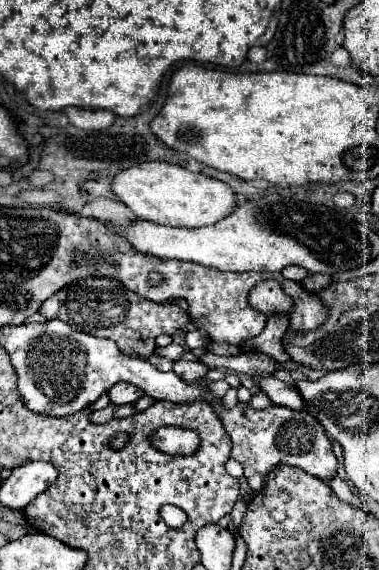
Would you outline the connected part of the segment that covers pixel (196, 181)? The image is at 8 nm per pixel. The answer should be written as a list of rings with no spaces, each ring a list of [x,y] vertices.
[[[150,161],[124,169],[112,181],[114,193],[124,205],[128,205],[138,219],[146,219],[158,225],[170,227],[204,227],[228,217],[236,207],[236,193],[224,181],[212,179],[204,173],[192,173],[174,163]]]

